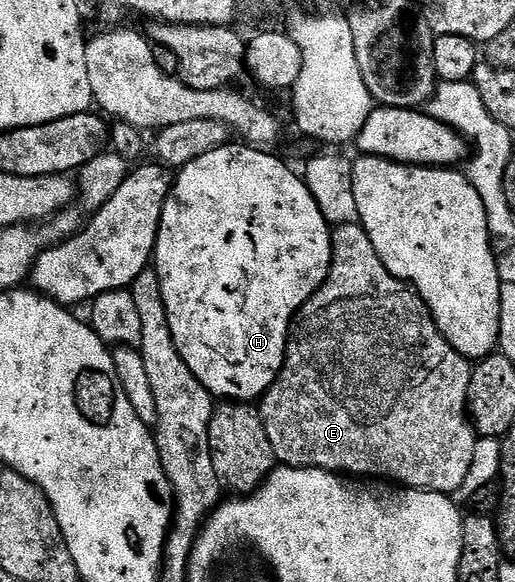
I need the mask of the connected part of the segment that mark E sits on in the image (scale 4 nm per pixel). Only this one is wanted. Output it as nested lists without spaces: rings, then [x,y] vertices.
[[[360,223],[338,224],[332,229],[332,233],[331,270],[323,286],[319,286],[315,295],[294,316],[281,372],[259,401],[261,421],[267,430],[267,438],[271,438],[271,450],[275,450],[282,465],[291,468],[322,468],[325,472],[338,474],[350,472],[353,476],[378,476],[381,479],[378,481],[392,482],[403,488],[451,494],[459,490],[459,486],[463,486],[463,478],[467,478],[467,469],[471,466],[471,457],[475,455],[475,446],[479,439],[468,414],[469,387],[473,373],[470,361],[454,350],[447,338],[443,338],[420,296],[409,285],[390,274],[387,266],[383,266],[383,258],[375,254],[375,246],[371,246],[371,238],[367,238]]]

